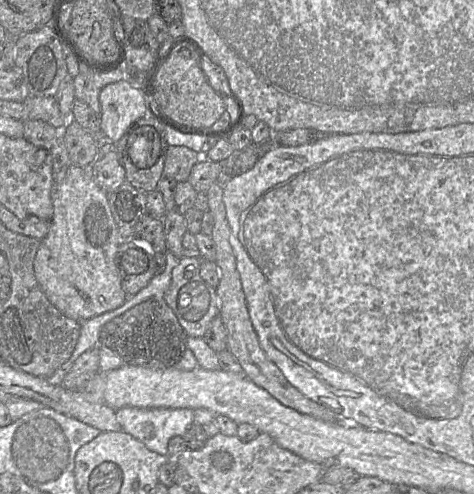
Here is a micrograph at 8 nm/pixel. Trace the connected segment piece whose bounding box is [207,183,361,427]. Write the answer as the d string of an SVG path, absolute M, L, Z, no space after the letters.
M218 183L212 184L207 191L207 196L209 211L214 218L214 228L210 236L215 244L215 263L219 270L219 284L216 288L216 294L219 299L219 316L227 331L227 350L237 359L245 375L254 384L266 390L284 406L328 423L345 427L361 427L356 425L354 420L347 420L345 417L303 395L287 381L279 368L268 359L259 344L257 334L250 320L240 276L237 271L236 258L230 244L230 226L223 201L223 186Z

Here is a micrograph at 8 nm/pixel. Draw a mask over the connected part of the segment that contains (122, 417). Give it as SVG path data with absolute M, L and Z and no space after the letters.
M124 407L116 410L116 417L122 432L133 436L149 450L165 456L169 440L183 436L194 424L193 410L188 408Z

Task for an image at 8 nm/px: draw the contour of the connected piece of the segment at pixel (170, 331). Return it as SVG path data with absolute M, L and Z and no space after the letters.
M149 298L104 324L98 347L106 347L117 355L122 365L162 370L174 367L187 349L185 330L164 299Z

